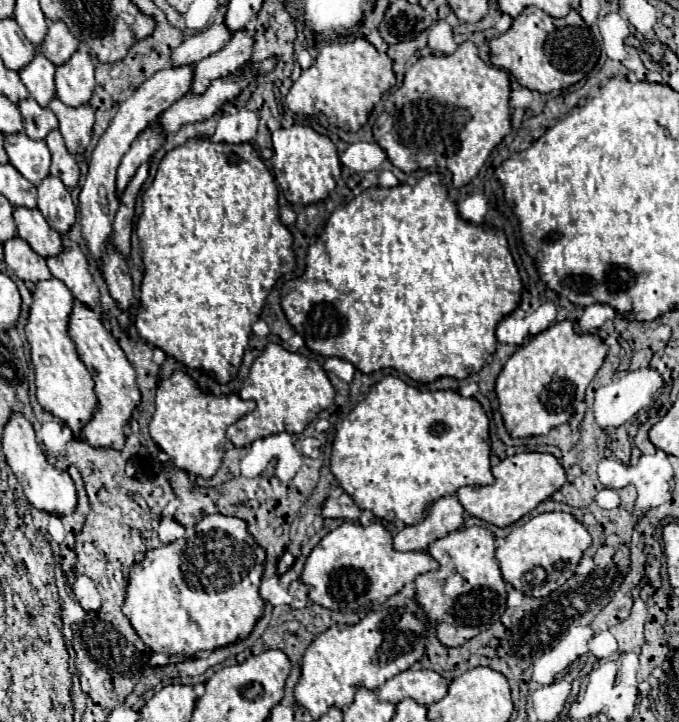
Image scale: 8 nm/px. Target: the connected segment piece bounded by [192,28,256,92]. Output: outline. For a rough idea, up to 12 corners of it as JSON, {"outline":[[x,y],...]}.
{"outline":[[252,30],[234,32],[220,52],[196,64],[192,92],[252,58]]}

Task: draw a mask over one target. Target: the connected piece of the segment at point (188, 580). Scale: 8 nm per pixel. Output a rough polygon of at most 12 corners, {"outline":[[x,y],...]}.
{"outline":[[210,514],[132,566],[152,652],[216,650],[264,614],[264,548]]}

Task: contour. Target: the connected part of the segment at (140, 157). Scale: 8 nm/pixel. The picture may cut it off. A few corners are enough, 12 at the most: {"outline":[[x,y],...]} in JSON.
{"outline":[[146,128],[122,158],[116,176],[120,198],[138,166],[164,144],[160,128]]}

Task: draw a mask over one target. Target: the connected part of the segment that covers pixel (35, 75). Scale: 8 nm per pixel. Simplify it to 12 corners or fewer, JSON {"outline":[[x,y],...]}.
{"outline":[[36,52],[20,72],[30,96],[46,108],[56,96],[54,64]]}

